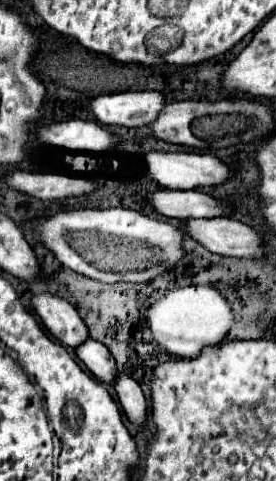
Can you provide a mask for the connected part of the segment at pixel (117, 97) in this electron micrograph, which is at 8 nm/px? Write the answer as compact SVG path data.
M158 91L106 93L90 101L90 111L98 123L124 127L142 127L154 121L162 107L164 95Z

